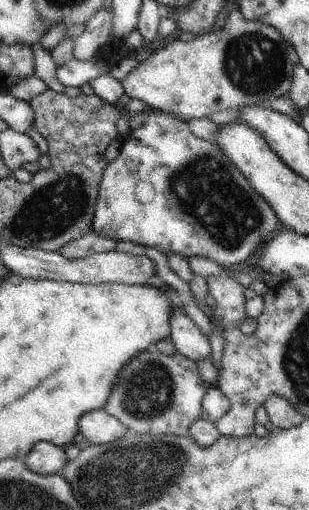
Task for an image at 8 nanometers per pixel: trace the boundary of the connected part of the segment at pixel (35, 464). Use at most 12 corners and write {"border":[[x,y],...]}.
{"border":[[38,443],[26,457],[27,469],[55,475],[66,463],[65,450]]}

